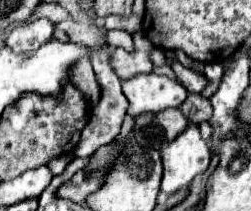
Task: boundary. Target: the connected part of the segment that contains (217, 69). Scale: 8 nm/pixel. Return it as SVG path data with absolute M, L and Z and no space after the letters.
M207 63L205 65L205 69L203 69L203 75L207 77L207 87L201 91L201 95L203 97L211 97L215 91L217 91L217 85L221 83L221 77L223 77L223 71L225 71L225 67L221 65L221 63Z

